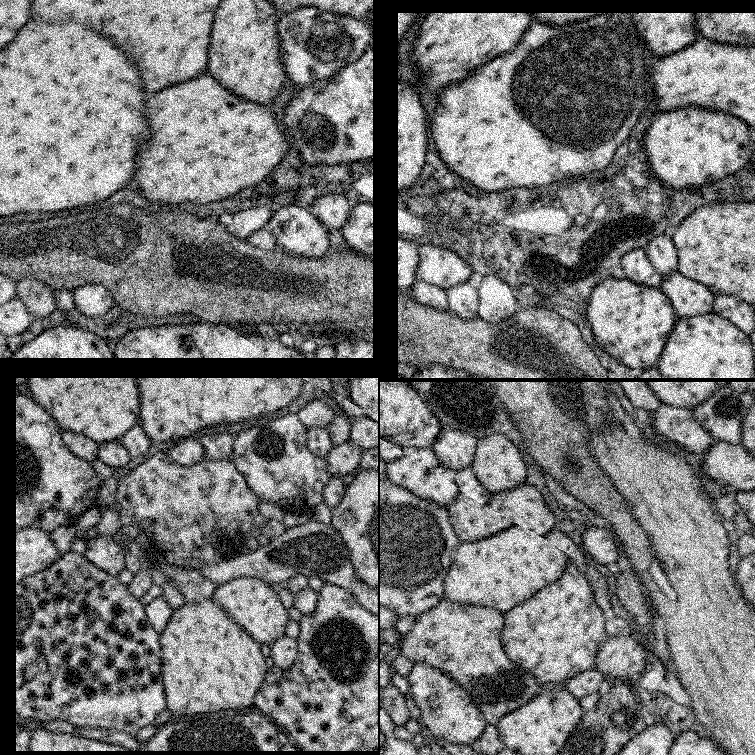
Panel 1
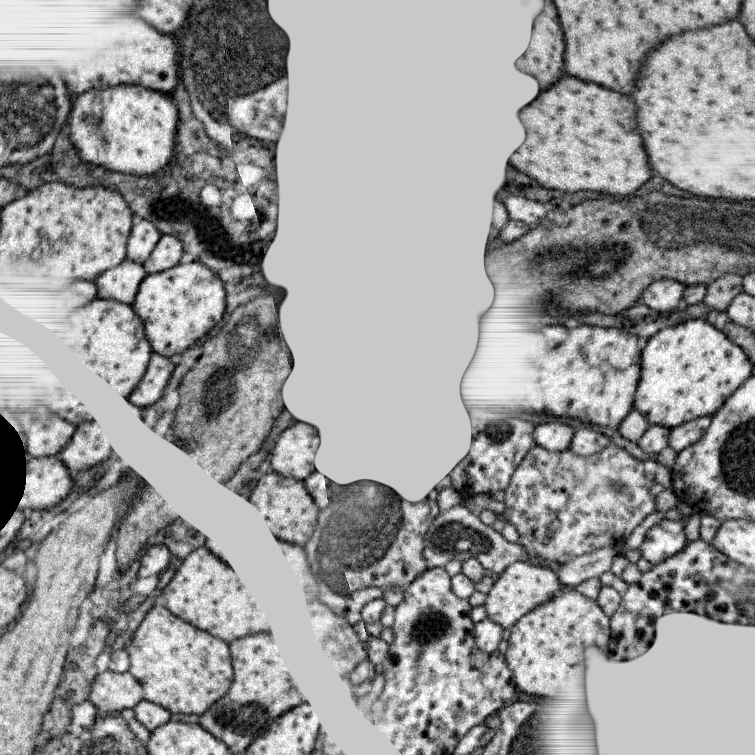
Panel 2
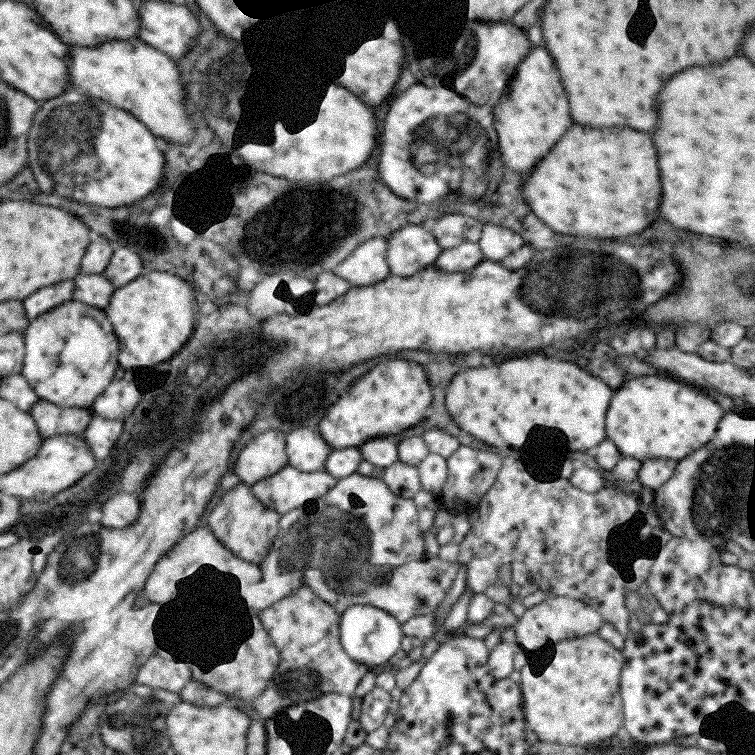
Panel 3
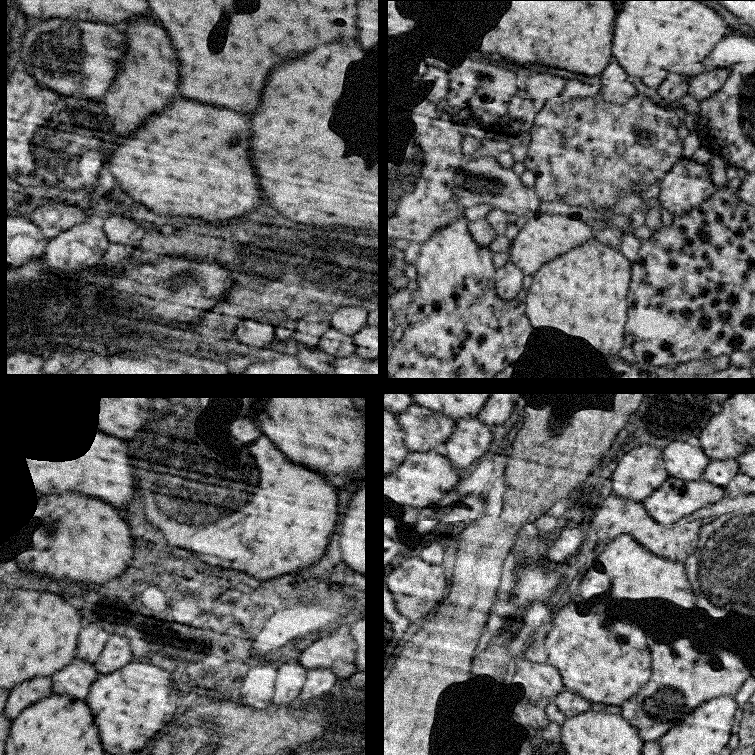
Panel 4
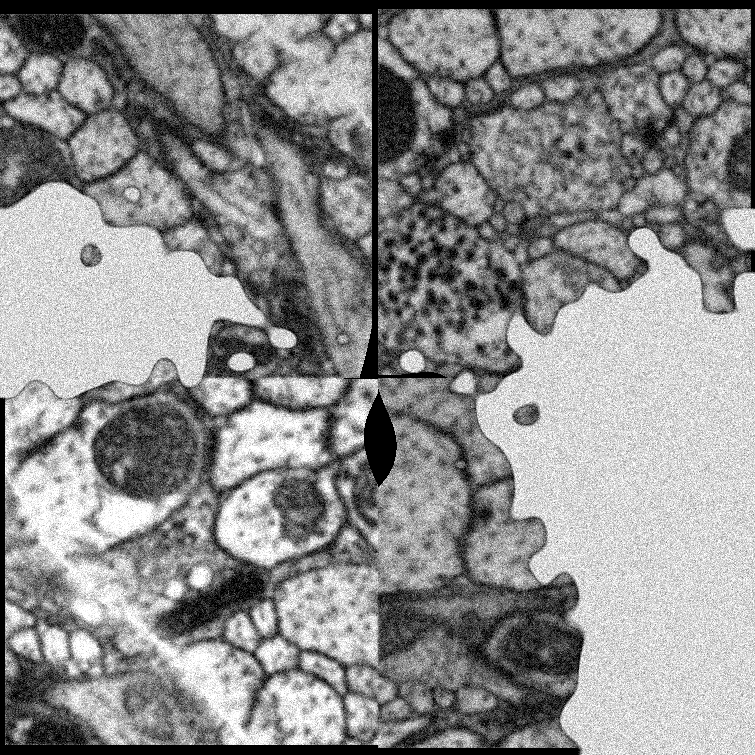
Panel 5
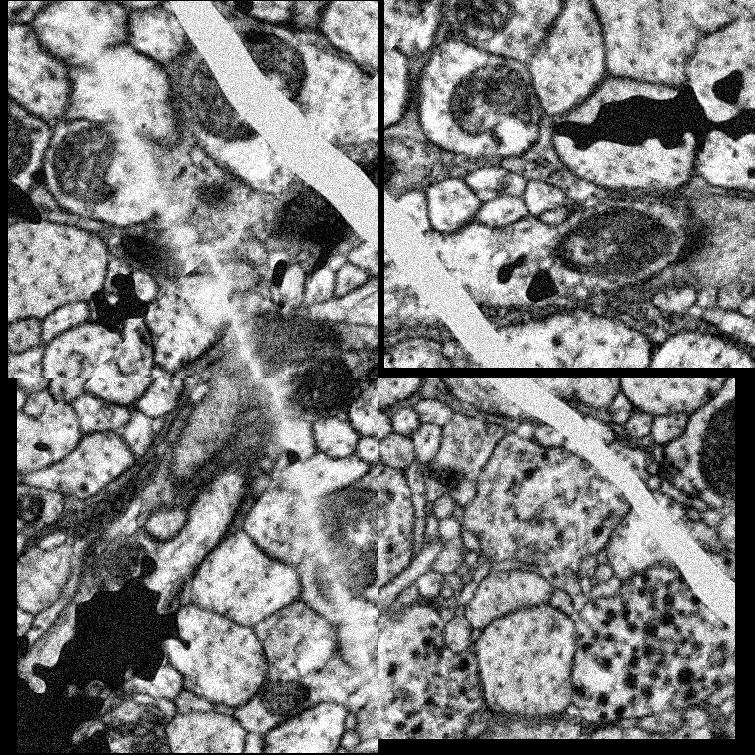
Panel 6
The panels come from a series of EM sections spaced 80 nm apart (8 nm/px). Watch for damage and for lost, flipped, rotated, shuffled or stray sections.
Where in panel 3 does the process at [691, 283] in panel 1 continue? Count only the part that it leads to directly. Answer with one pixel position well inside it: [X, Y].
[94, 290]

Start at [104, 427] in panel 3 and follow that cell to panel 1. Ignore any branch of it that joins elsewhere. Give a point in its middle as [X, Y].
[677, 425]

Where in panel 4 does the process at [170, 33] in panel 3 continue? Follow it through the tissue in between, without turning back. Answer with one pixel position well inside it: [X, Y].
[122, 412]

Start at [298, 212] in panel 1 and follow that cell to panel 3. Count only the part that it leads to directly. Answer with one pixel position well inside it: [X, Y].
[466, 256]

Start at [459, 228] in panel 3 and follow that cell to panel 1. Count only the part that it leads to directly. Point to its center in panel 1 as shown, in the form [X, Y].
[332, 211]

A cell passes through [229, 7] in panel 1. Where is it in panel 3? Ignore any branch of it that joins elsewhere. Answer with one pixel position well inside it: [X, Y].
[533, 113]

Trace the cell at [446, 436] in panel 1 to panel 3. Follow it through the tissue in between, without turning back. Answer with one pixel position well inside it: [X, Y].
[306, 450]

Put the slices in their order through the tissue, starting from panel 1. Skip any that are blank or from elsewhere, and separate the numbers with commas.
1, 2, 4, 5, 6, 3

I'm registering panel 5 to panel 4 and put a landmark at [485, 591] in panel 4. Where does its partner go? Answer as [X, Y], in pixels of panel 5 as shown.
[284, 207]

